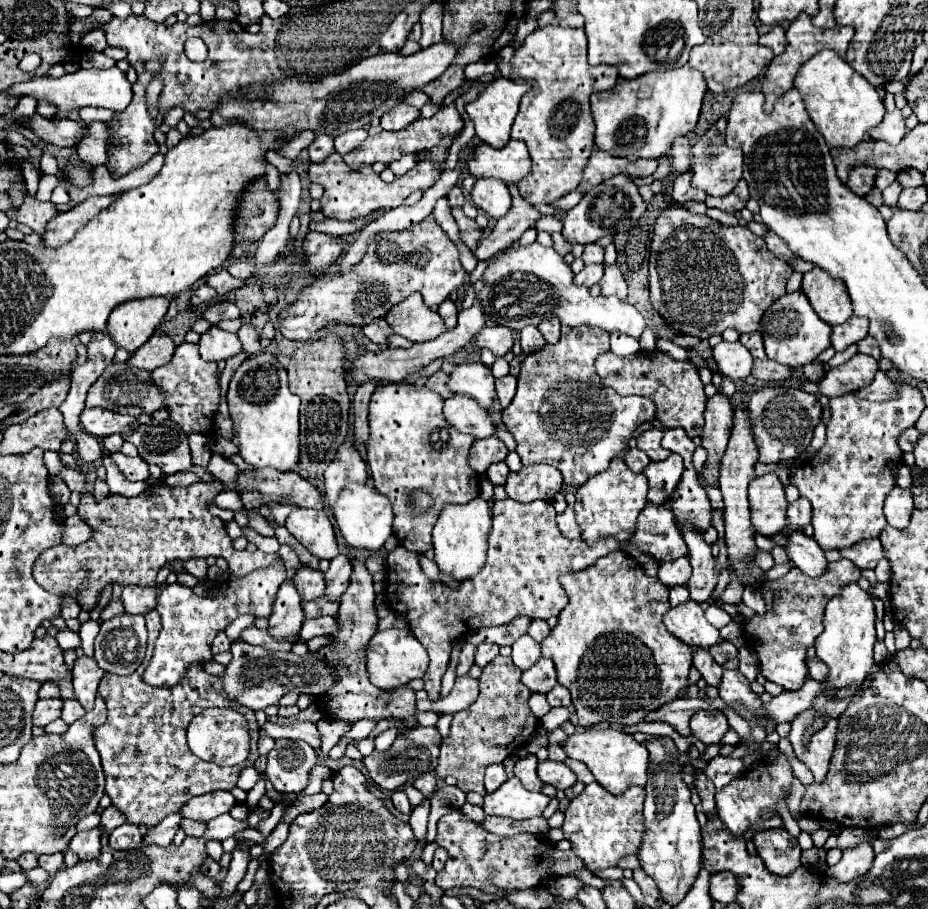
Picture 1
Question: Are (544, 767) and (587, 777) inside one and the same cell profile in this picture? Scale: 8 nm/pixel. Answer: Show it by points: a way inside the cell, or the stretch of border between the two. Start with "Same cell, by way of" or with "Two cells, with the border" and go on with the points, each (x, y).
Two cells, with the border (564, 762), (567, 766), (570, 766), (572, 768), (572, 771), (574, 771), (574, 773), (576, 774), (577, 780)

